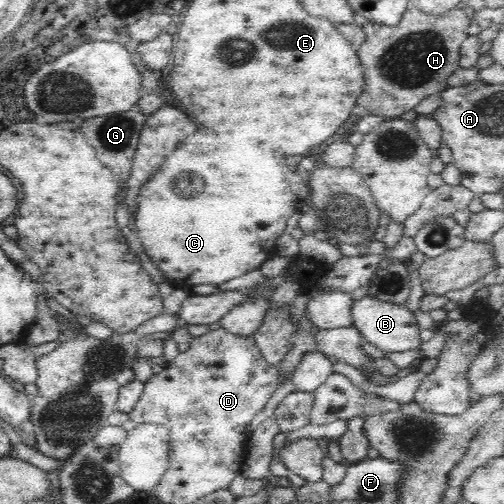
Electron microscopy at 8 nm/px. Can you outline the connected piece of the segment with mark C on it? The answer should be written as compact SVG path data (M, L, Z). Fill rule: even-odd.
M214 108L212 116L214 116L214 118L208 118L208 120L212 120L212 124L214 124L216 128L212 126L212 128L206 128L206 130L197 129L196 132L194 132L192 136L188 136L188 140L184 140L184 142L166 158L166 162L163 162L159 166L159 169L141 185L139 192L140 198L138 198L138 212L135 212L134 224L135 228L138 229L137 234L143 244L145 253L160 270L164 271L167 280L189 282L193 285L205 285L209 289L220 286L222 283L232 280L232 278L238 278L238 276L242 276L242 274L246 274L246 272L252 272L252 270L260 268L268 259L276 256L278 254L276 250L276 240L284 234L286 222L288 222L289 218L292 218L292 214L294 214L294 210L296 210L298 204L298 198L296 198L294 191L290 190L290 184L288 184L288 180L286 180L286 170L288 170L288 168L284 168L284 166L280 164L276 152L270 152L268 148L264 148L264 146L260 146L260 144L257 146L257 140L264 140L264 144L270 144L270 134L268 134L268 130L260 128L260 124L258 124L256 120L252 122L252 108L246 110L246 114L244 114L242 120L240 120L240 116L236 116L236 114L234 114L234 118L232 118L232 114L230 114L230 116L224 114L224 120L226 120L226 122L222 122L222 110L220 110L220 108L218 108L218 110ZM182 184L190 185L182 190Z

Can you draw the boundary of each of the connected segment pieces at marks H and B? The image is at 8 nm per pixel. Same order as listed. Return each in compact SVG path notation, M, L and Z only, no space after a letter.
M409 6L398 26L364 24L361 28L366 37L357 55L366 80L356 106L366 108L369 115L392 119L414 111L430 94L446 90L452 74L460 68L460 48L470 36L470 22L460 8L436 15Z
M365 295L354 300L351 315L352 325L359 330L363 340L374 344L384 353L418 349L423 343L420 339L421 328L418 326L415 314L405 304L392 303L392 301L383 302L378 298Z

